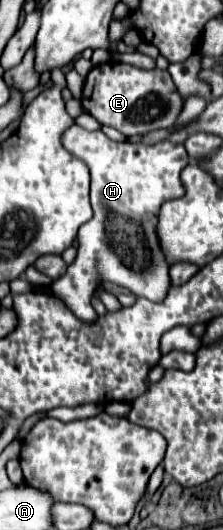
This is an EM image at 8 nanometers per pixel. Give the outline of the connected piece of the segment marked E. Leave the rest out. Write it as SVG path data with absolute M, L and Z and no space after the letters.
M101 63L95 65L85 77L83 109L93 115L101 125L109 125L121 131L125 137L143 135L153 129L167 129L175 123L183 109L183 99L179 97L175 83L167 71L161 69L139 69L127 63Z

